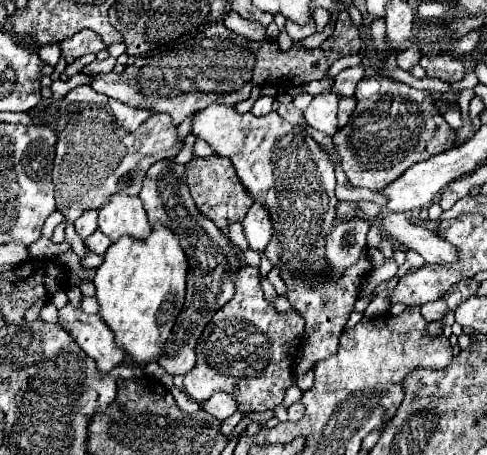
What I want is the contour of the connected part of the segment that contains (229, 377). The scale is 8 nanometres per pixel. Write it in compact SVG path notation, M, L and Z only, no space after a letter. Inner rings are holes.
M243 267L235 281L235 297L213 315L211 323L203 329L195 345L197 365L185 375L185 381L183 381L185 393L197 403L205 403L213 393L225 391L237 399L239 411L251 413L251 411L275 409L283 401L285 391L293 385L291 369L293 369L293 363L297 363L299 359L299 347L303 343L303 327L305 327L305 321L297 311L279 313L271 303L265 301L259 285L259 269Z

